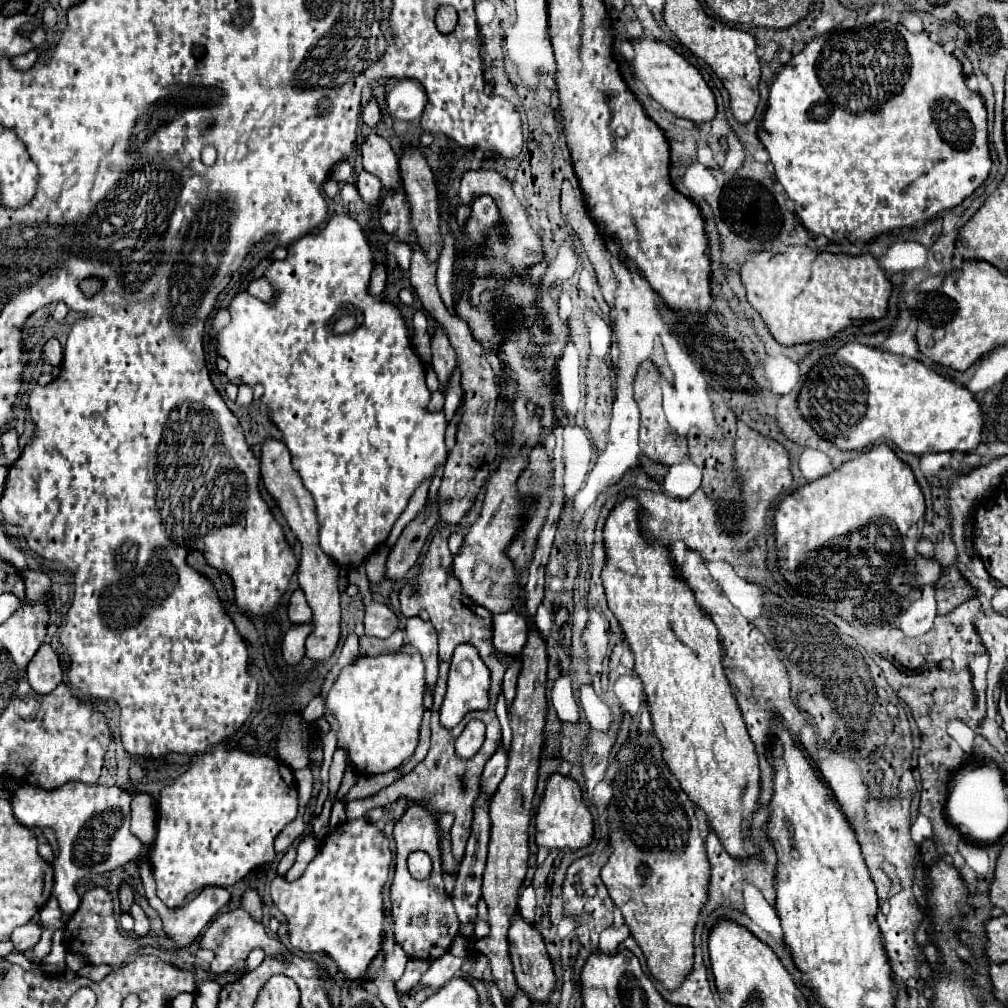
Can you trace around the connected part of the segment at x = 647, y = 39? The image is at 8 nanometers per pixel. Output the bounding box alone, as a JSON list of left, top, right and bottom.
[632,34,716,124]

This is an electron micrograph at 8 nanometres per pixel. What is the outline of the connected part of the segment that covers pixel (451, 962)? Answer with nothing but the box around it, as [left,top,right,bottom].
[420,952,464,988]

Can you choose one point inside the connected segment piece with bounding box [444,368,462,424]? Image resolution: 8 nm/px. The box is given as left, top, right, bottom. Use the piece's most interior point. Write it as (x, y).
(454, 393)

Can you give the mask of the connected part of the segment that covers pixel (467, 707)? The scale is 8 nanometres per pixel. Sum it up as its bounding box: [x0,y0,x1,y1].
[440,644,490,728]

